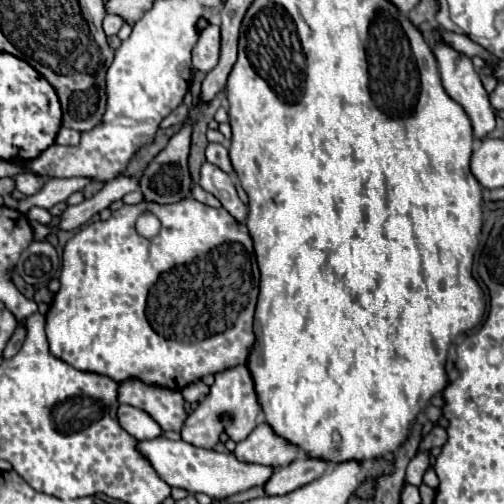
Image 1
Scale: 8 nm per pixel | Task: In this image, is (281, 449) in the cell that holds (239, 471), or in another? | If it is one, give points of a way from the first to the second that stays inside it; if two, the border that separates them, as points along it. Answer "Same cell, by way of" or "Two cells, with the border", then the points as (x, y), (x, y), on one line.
Two cells, with the border (234, 453), (234, 455), (237, 456), (237, 458), (240, 461), (246, 463), (264, 464), (266, 467), (275, 467), (276, 469)

